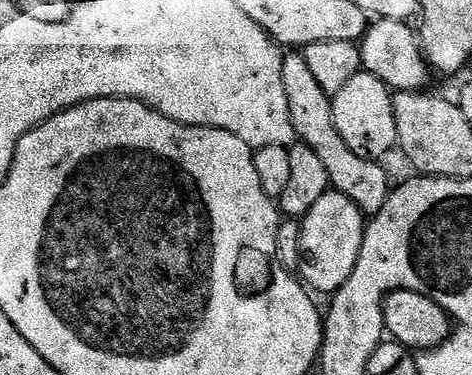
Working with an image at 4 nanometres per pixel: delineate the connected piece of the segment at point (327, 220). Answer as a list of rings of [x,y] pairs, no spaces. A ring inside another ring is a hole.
[[[338,190],[319,196],[315,208],[307,212],[301,223],[301,265],[299,278],[310,291],[332,296],[347,284],[347,276],[355,272],[355,260],[359,260],[359,248],[363,248],[363,236],[367,225],[366,215],[347,196]]]

